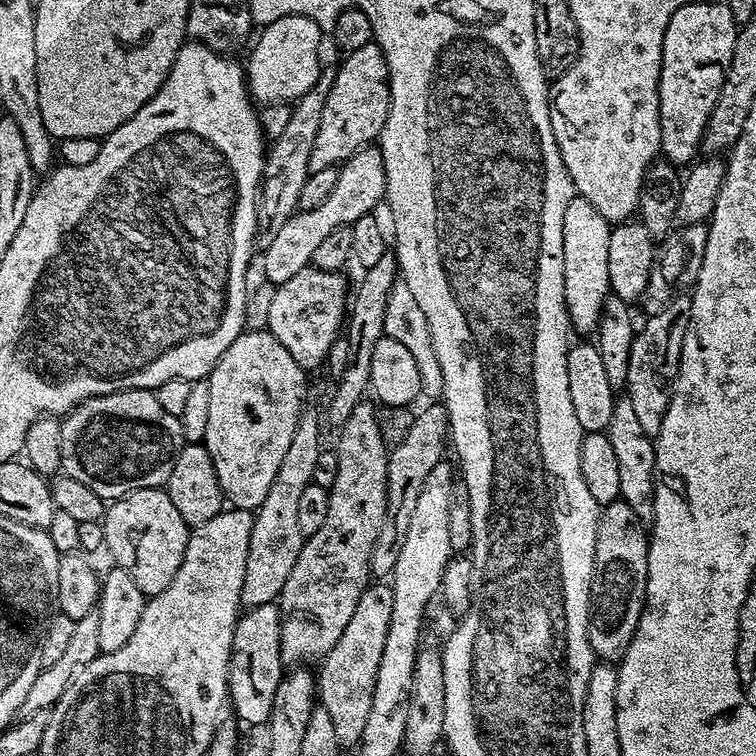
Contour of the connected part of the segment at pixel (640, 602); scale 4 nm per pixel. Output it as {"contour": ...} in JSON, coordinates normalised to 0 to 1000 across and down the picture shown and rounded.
{"contour":[[[817,660],[795,671],[794,689],[788,697],[786,738],[783,739],[783,774],[778,782],[778,848],[783,856],[784,869],[795,874],[819,874],[839,844],[839,833],[847,821],[854,791],[858,713],[853,694],[844,685],[844,680],[833,675],[829,664]]]}

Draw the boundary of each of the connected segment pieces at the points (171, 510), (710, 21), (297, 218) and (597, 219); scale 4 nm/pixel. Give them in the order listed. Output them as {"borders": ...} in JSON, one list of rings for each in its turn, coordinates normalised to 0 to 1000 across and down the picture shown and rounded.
{"borders":[[[[209,644],[168,651],[142,668],[135,692],[136,724],[153,739],[149,741],[152,750],[167,754],[177,765],[192,791],[214,786],[230,770],[230,759],[235,759],[235,749],[241,749],[246,733],[251,696],[235,680],[230,664],[225,664],[221,648]]],[[[911,3],[886,24],[881,34],[881,50],[876,56],[873,78],[873,198],[877,210],[885,217],[910,220],[922,210],[931,188],[934,161],[939,161],[944,135],[950,135],[955,108],[963,98],[975,41],[974,25],[968,22],[962,4],[958,3],[952,5]]],[[[501,194],[476,196],[467,206],[459,208],[448,218],[448,224],[447,242],[442,245],[442,253],[431,261],[431,267],[426,267],[426,272],[415,272],[415,278],[388,280],[385,288],[373,299],[373,304],[368,304],[368,310],[362,310],[360,316],[353,319],[351,328],[354,329],[349,333],[349,365],[356,370],[356,377],[364,378],[378,373],[384,368],[389,368],[389,362],[394,362],[399,356],[409,353],[415,331],[421,331],[423,321],[431,320],[431,310],[437,310],[437,304],[459,302],[474,288],[493,284],[501,270],[504,274],[511,259],[511,225]]],[[[758,258],[757,266],[749,272],[749,288],[743,288],[743,352],[746,353],[746,398],[749,399],[749,410],[751,411],[751,427],[755,438],[762,439],[783,439],[787,440],[794,431],[794,417],[799,409],[799,402],[807,390],[807,310],[810,302],[804,291],[796,288],[796,283],[791,283],[791,278],[786,278],[786,272],[780,272],[780,267],[775,267],[775,262]]]]}

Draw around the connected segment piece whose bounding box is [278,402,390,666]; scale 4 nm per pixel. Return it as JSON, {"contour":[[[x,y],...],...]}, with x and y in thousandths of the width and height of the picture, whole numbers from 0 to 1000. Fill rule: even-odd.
{"contour":[[[478,532],[468,537],[463,550],[447,566],[450,578],[444,582],[442,597],[447,606],[447,627],[434,647],[437,671],[431,675],[431,685],[417,706],[410,706],[402,716],[394,733],[394,743],[389,743],[389,754],[384,754],[384,765],[378,765],[378,775],[370,782],[370,877],[376,881],[407,881],[422,874],[447,849],[452,833],[458,833],[458,823],[468,813],[468,802],[474,802],[474,791],[479,791],[483,778],[489,771],[489,733],[495,728],[495,717],[500,717],[500,706],[511,685],[513,668],[513,599],[515,589],[509,587],[503,573],[503,552],[496,533]]]}

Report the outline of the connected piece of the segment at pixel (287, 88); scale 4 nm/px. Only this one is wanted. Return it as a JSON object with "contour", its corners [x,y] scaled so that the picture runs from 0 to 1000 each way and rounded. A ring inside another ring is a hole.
{"contour":[[[374,21],[343,38],[344,54],[339,58],[339,85],[328,85],[325,104],[335,134],[345,139],[366,135],[390,135],[405,119],[421,108],[423,86],[423,52],[421,29],[407,21]]]}

